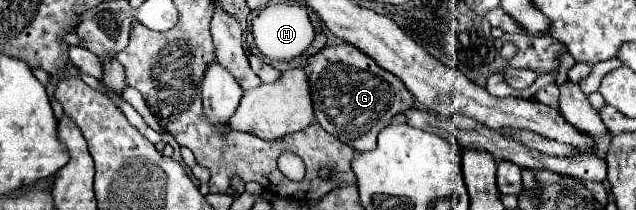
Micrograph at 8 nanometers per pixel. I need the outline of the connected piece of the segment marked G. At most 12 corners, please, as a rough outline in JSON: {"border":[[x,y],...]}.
{"border":[[351,44],[309,56],[315,118],[373,150],[415,98]]}

